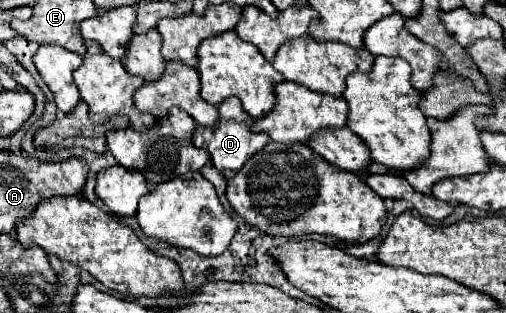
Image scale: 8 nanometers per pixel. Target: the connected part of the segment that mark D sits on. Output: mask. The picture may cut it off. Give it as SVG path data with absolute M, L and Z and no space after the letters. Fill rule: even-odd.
M230 97L226 99L226 103L218 105L218 113L220 113L220 125L216 125L214 129L202 129L198 127L194 133L194 145L198 149L206 149L212 157L212 163L218 171L240 171L244 167L244 163L256 155L258 151L262 151L262 147L268 143L268 137L262 133L254 133L250 127L254 123L254 119L250 115L244 113L242 103L238 97Z

